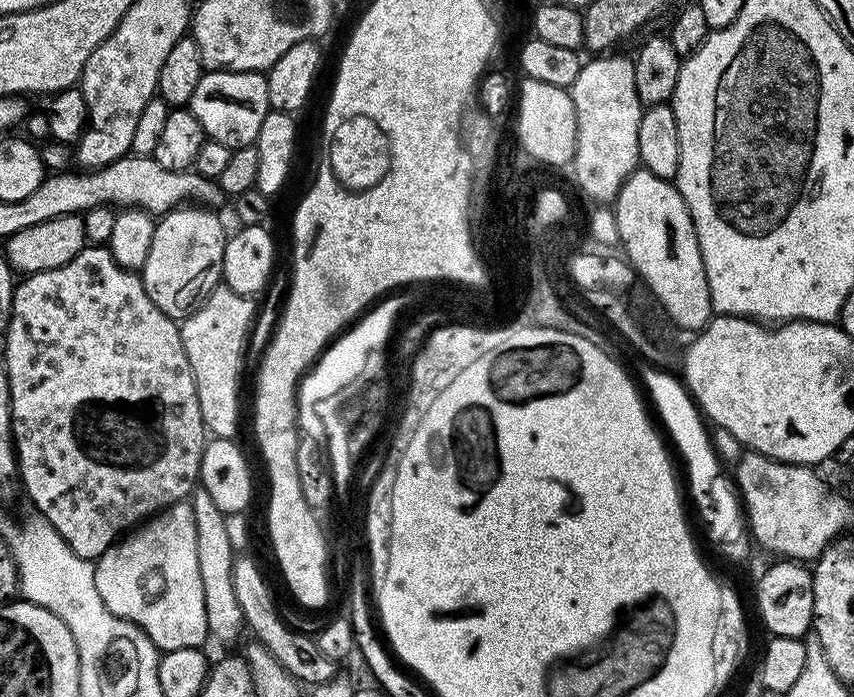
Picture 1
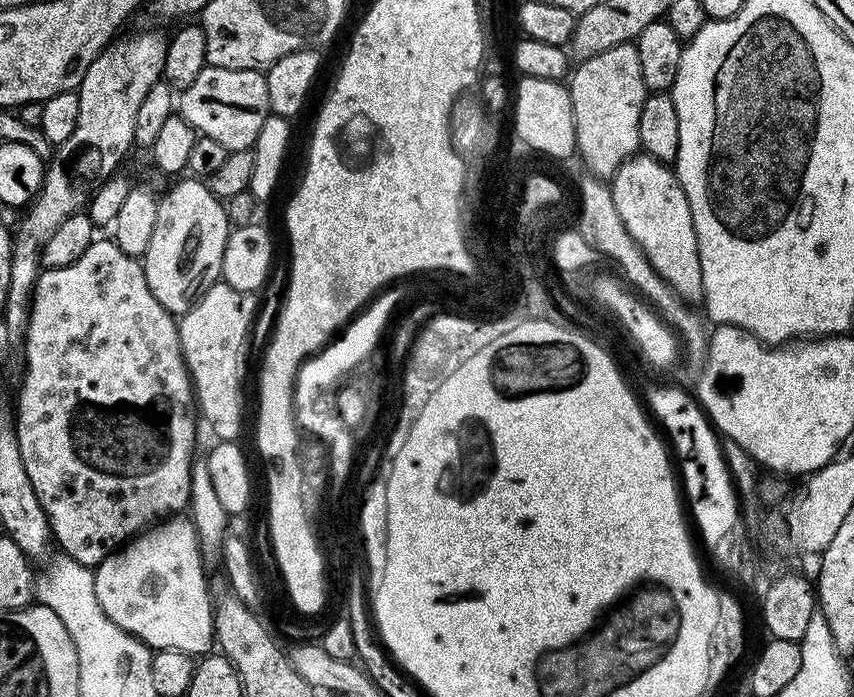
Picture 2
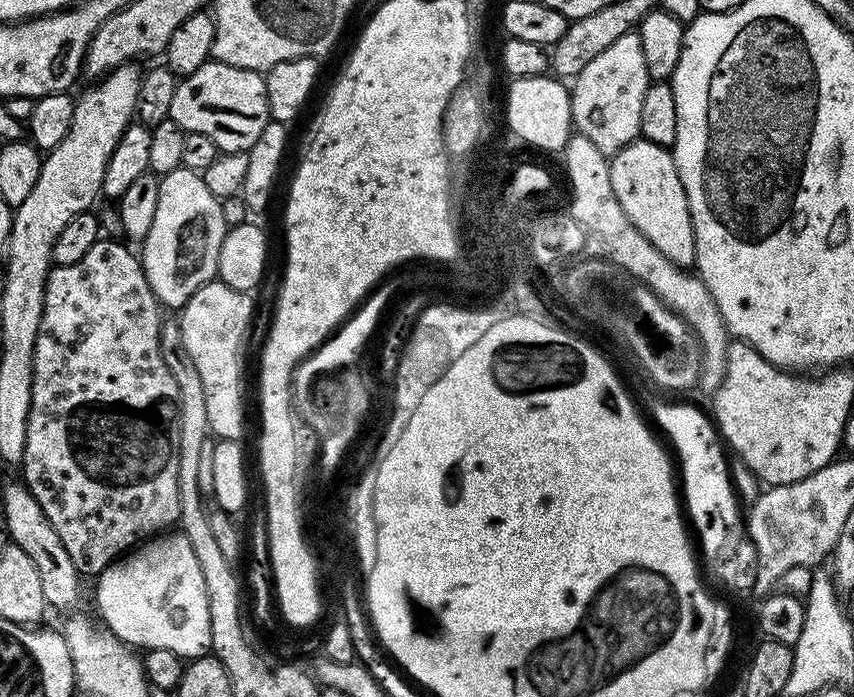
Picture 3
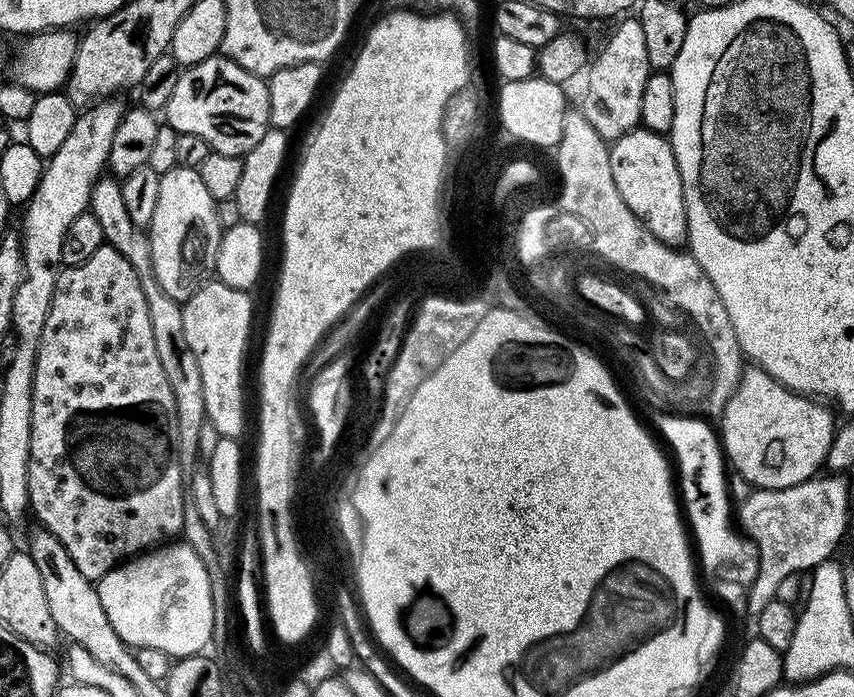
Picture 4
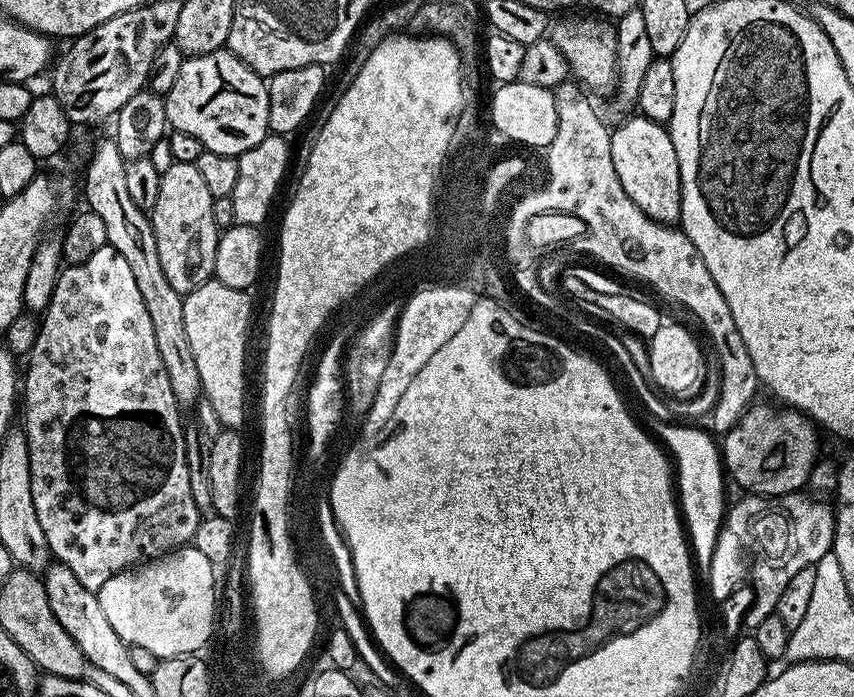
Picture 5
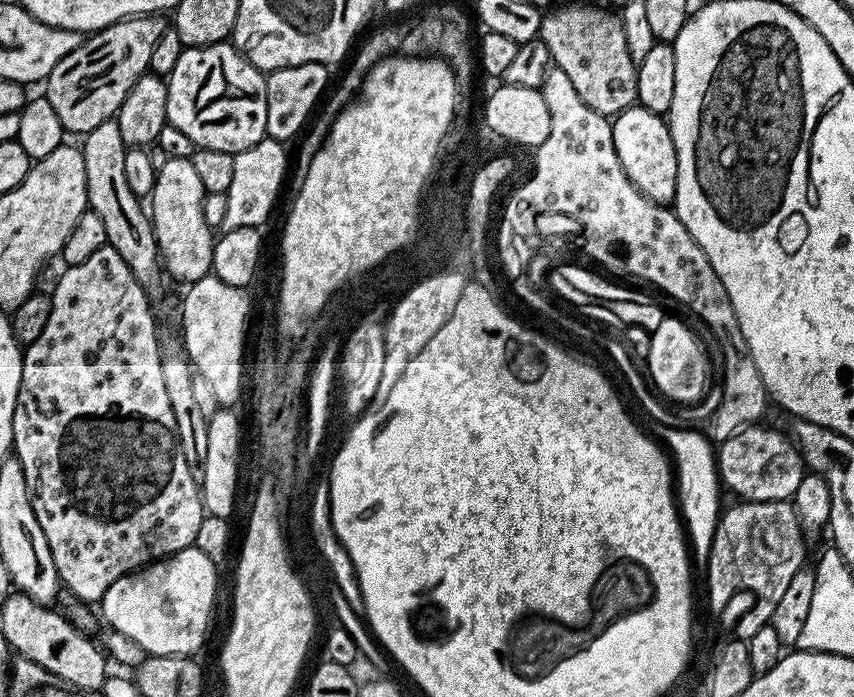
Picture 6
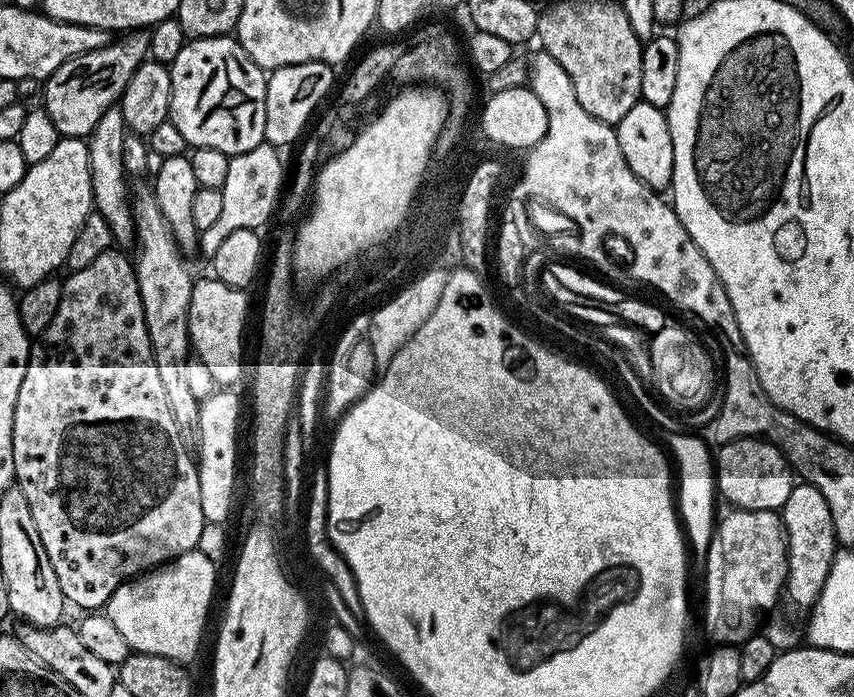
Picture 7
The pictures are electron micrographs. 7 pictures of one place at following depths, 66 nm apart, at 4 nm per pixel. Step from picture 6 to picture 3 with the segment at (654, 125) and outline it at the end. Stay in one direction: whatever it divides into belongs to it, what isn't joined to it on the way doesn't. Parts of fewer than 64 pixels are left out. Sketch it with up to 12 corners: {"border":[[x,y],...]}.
{"border":[[637,138],[611,157],[626,218],[679,268],[696,262],[675,155]]}

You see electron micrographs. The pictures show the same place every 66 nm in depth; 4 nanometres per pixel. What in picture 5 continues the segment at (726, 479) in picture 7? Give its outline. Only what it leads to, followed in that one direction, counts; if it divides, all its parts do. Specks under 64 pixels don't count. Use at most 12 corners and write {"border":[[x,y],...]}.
{"border":[[761,402],[722,440],[727,475],[758,496],[801,491],[818,462],[803,412]]}

